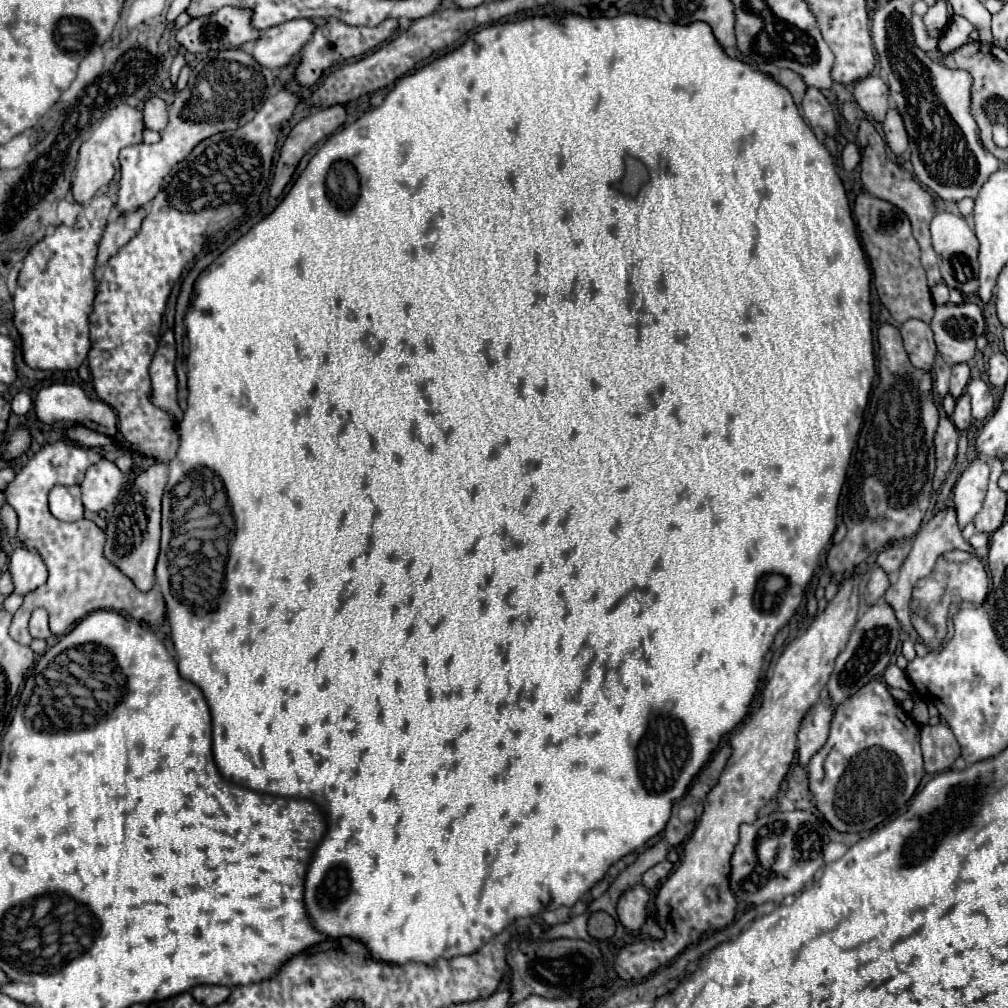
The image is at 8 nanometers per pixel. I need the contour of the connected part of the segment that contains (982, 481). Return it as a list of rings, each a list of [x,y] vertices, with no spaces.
[[[974,458],[954,488],[954,508],[960,530],[980,512],[988,488],[988,462]]]

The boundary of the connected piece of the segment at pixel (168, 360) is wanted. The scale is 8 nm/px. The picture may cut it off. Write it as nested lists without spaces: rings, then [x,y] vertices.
[[[169,329],[160,342],[158,352],[154,354],[152,366],[150,366],[150,376],[152,376],[152,402],[170,412],[176,422],[182,420],[182,410],[176,402],[176,372],[174,372],[174,364],[176,364],[176,348],[174,332]]]

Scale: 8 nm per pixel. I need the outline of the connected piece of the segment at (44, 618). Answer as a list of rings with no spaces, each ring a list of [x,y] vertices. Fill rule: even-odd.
[[[38,608],[32,612],[30,634],[32,634],[32,638],[42,638],[42,640],[52,638],[52,632],[48,628],[48,614],[44,612],[44,608]]]

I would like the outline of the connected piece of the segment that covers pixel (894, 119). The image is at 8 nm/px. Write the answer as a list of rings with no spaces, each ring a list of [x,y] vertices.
[[[894,108],[888,110],[888,114],[882,122],[882,130],[884,130],[884,140],[890,146],[890,150],[896,156],[900,156],[908,148],[908,136],[906,136],[906,130],[904,130],[904,122]]]

